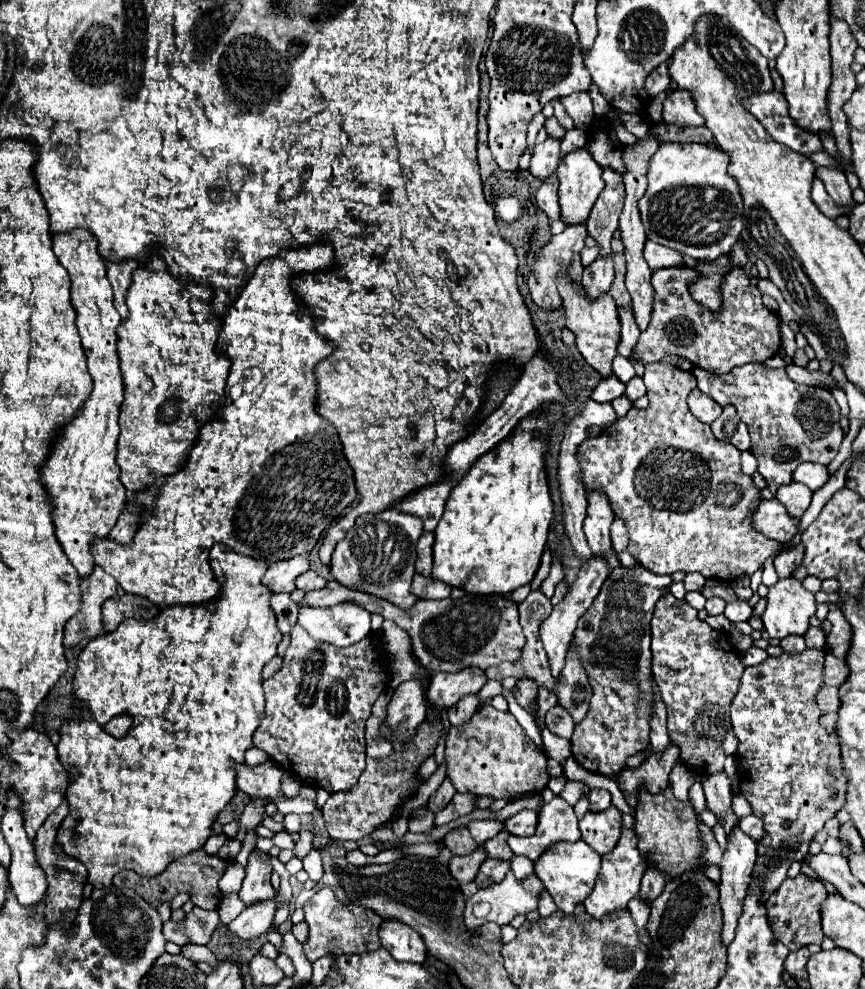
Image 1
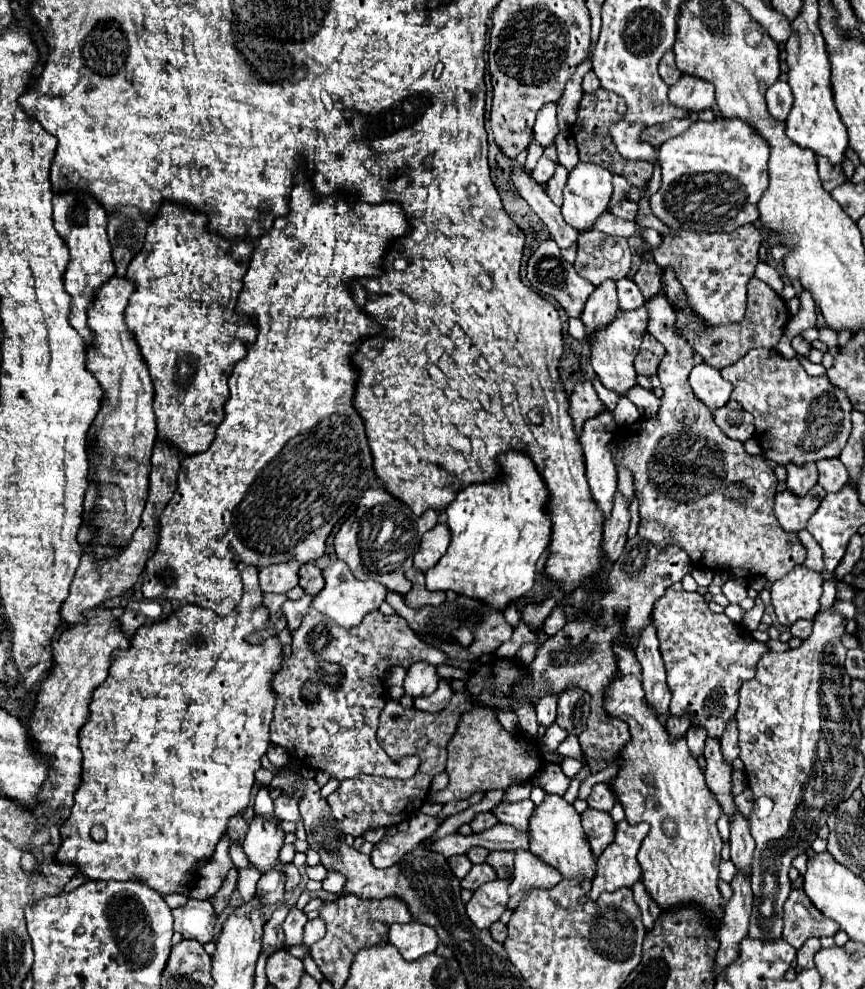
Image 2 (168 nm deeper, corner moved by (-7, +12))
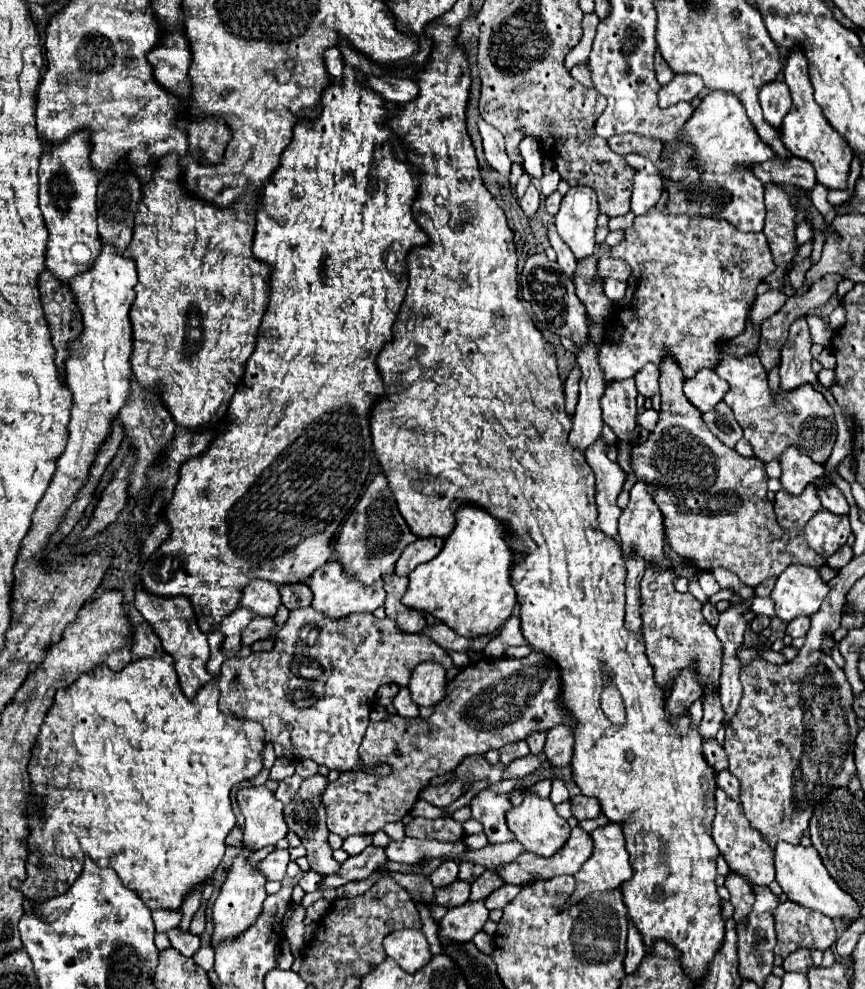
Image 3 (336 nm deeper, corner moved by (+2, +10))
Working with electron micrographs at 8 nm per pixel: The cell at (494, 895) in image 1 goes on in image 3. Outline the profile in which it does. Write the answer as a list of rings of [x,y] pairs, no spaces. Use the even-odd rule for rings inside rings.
[[[466,902],[462,906],[454,906],[446,912],[440,920],[440,942],[468,942],[474,938],[476,932],[482,930],[484,922],[488,920],[490,910],[486,902]]]

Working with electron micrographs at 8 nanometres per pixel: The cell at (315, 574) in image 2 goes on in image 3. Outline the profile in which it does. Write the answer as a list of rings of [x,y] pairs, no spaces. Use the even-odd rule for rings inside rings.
[[[296,582],[292,586],[280,586],[280,596],[282,596],[282,604],[288,610],[302,608],[312,602],[312,590],[304,582]]]

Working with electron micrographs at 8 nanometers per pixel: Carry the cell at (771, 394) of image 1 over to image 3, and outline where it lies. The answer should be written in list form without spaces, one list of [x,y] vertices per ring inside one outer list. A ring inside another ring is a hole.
[[[748,354],[740,360],[724,358],[718,364],[716,374],[730,384],[724,402],[732,408],[756,458],[770,462],[774,458],[780,458],[788,446],[796,446],[802,454],[808,454],[818,464],[824,464],[830,458],[838,434],[836,418],[832,406],[812,384],[804,384],[794,390],[778,390],[774,396],[766,380],[768,374],[756,354]]]

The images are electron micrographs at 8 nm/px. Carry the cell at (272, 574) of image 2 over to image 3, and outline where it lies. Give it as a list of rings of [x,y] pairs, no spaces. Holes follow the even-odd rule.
[[[254,578],[242,592],[242,606],[254,610],[258,616],[274,616],[280,606],[280,590],[274,582]]]

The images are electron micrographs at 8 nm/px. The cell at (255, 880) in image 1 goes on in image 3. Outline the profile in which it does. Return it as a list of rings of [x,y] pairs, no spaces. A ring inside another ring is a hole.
[[[248,786],[236,794],[240,812],[246,818],[242,846],[250,852],[264,846],[276,846],[288,832],[282,804],[266,786]]]

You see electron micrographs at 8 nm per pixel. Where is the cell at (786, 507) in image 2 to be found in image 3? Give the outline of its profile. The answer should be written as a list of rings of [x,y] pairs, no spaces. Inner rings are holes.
[[[808,484],[806,490],[800,496],[790,496],[784,490],[776,494],[774,500],[774,512],[782,528],[798,528],[802,530],[806,522],[822,508],[820,498],[816,494],[816,486]]]

